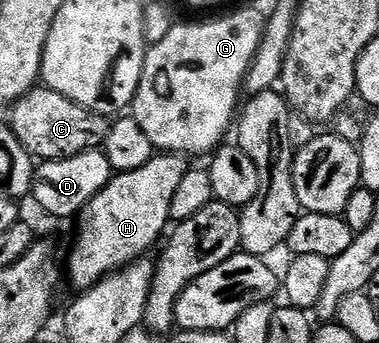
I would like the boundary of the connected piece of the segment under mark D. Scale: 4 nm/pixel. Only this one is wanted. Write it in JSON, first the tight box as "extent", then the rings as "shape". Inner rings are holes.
{"extent":[31,148,114,220],"shape":[[[91,148],[61,160],[45,160],[35,165],[31,199],[44,212],[60,220],[79,217],[79,214],[101,190],[111,182],[114,173],[106,154],[100,148]]]}

